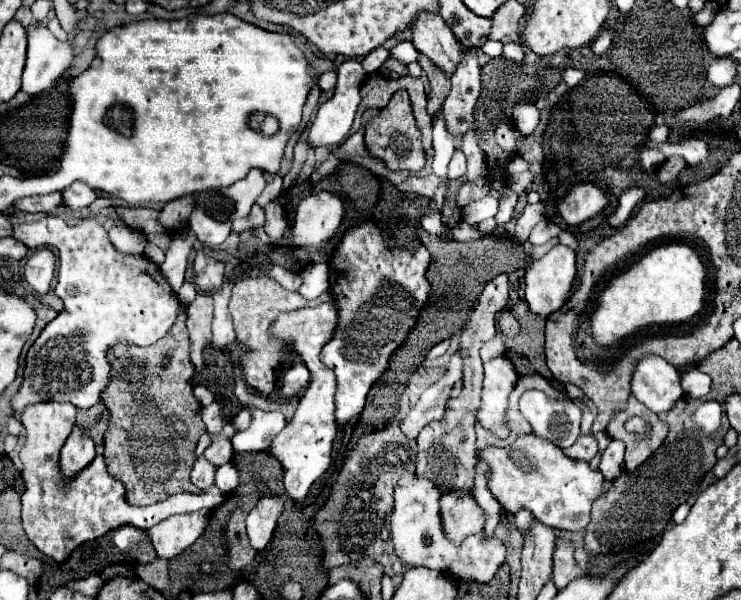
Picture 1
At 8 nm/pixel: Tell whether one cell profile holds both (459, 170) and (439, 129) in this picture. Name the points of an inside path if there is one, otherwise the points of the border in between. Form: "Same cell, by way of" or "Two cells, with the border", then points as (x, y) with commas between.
Two cells, with the border (447, 180), (448, 165), (456, 150)

